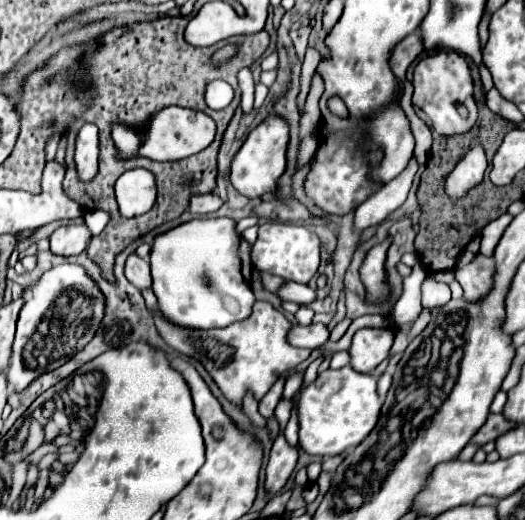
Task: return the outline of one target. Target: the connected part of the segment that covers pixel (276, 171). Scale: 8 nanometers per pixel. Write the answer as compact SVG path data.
M269 115L259 123L235 155L231 163L231 183L247 197L261 197L263 193L273 193L277 189L279 177L287 167L287 145L289 145L289 123L281 115Z

